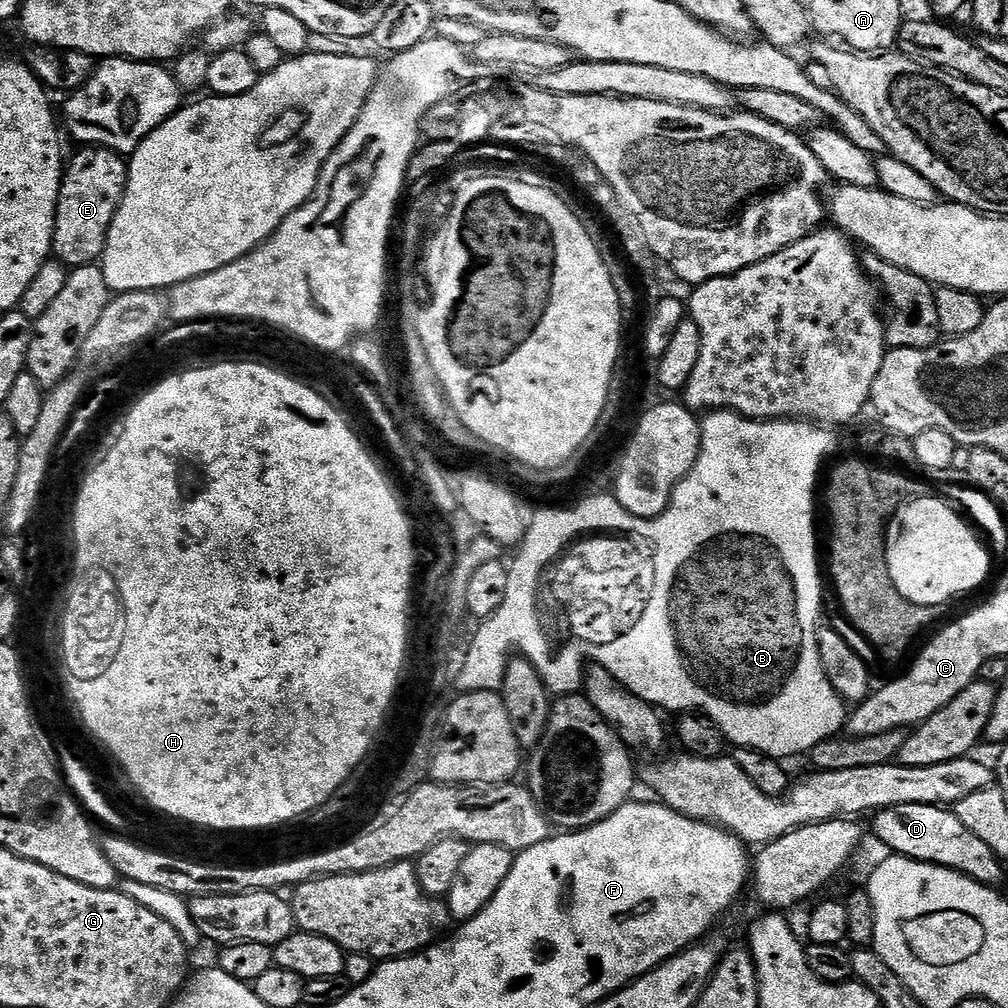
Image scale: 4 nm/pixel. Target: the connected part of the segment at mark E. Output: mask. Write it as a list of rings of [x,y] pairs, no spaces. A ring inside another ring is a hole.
[[[84,146],[79,151],[80,153],[73,160],[71,157],[67,161],[64,178],[60,182],[54,238],[52,239],[52,256],[69,269],[97,263],[103,257],[110,226],[114,222],[120,203],[124,201],[124,192],[128,189],[128,164],[121,153],[95,146]]]

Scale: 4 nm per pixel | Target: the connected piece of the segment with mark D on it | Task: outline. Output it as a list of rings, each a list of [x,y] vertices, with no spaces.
[[[903,804],[902,806],[890,806],[871,817],[872,832],[885,844],[889,853],[905,856],[911,860],[917,860],[920,864],[936,864],[939,868],[948,868],[952,872],[960,872],[964,876],[977,880],[987,888],[999,889],[1004,880],[1005,861],[1001,860],[974,830],[969,830],[966,825],[956,817],[955,811],[938,804]]]

